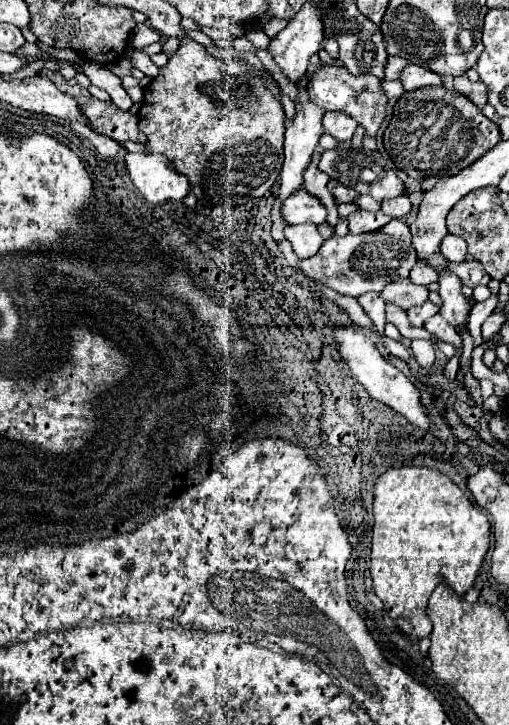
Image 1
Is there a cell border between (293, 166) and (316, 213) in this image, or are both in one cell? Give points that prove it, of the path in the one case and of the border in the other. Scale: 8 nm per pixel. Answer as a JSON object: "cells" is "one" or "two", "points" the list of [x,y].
{"cells":"two","points":[[287,225],[279,213],[280,204],[283,202],[283,199],[287,198],[287,195],[293,194],[296,190],[303,189]]}

